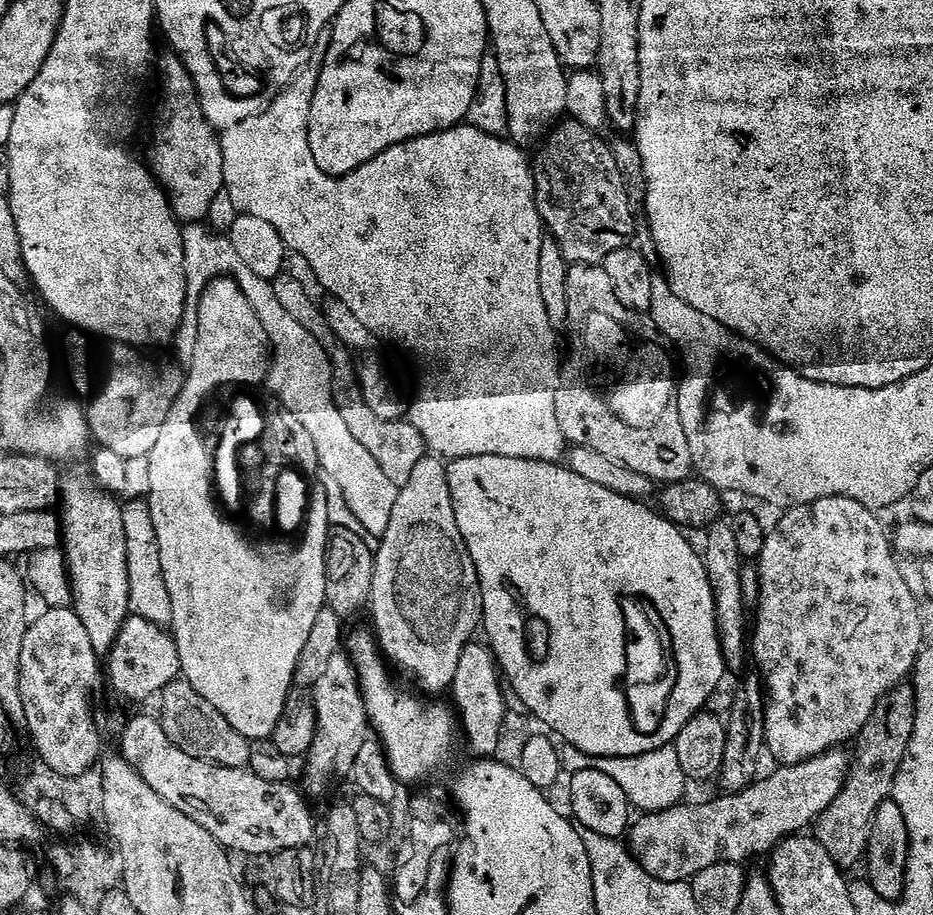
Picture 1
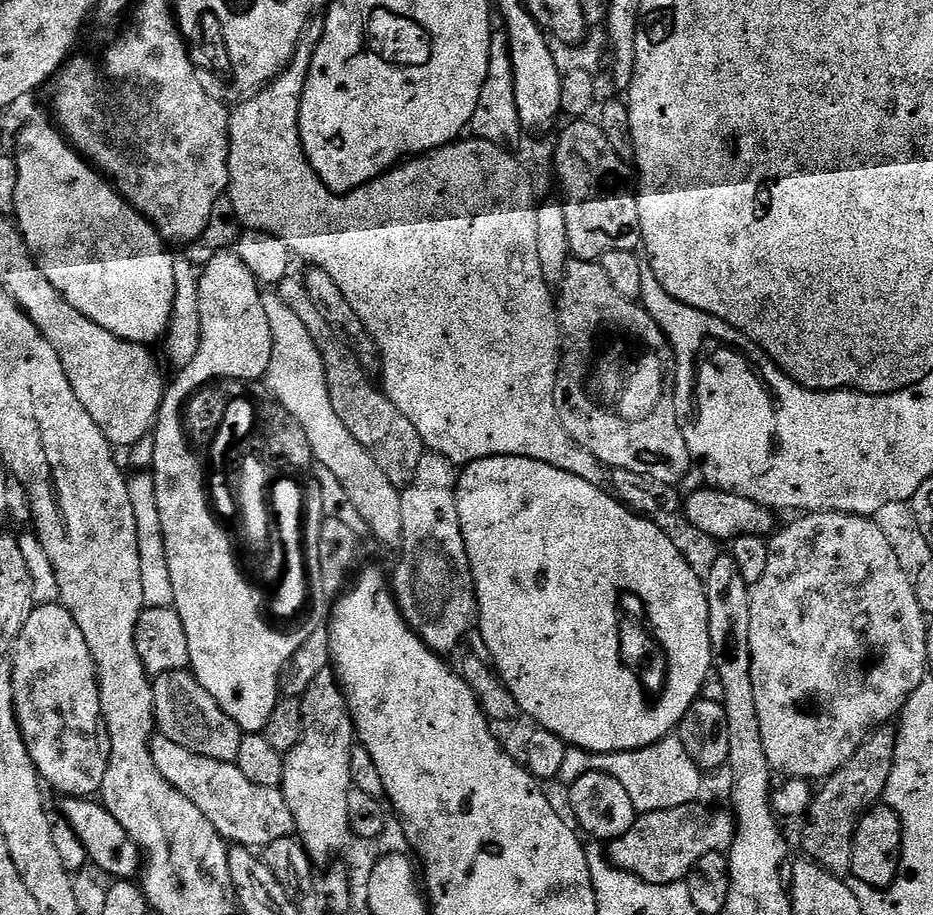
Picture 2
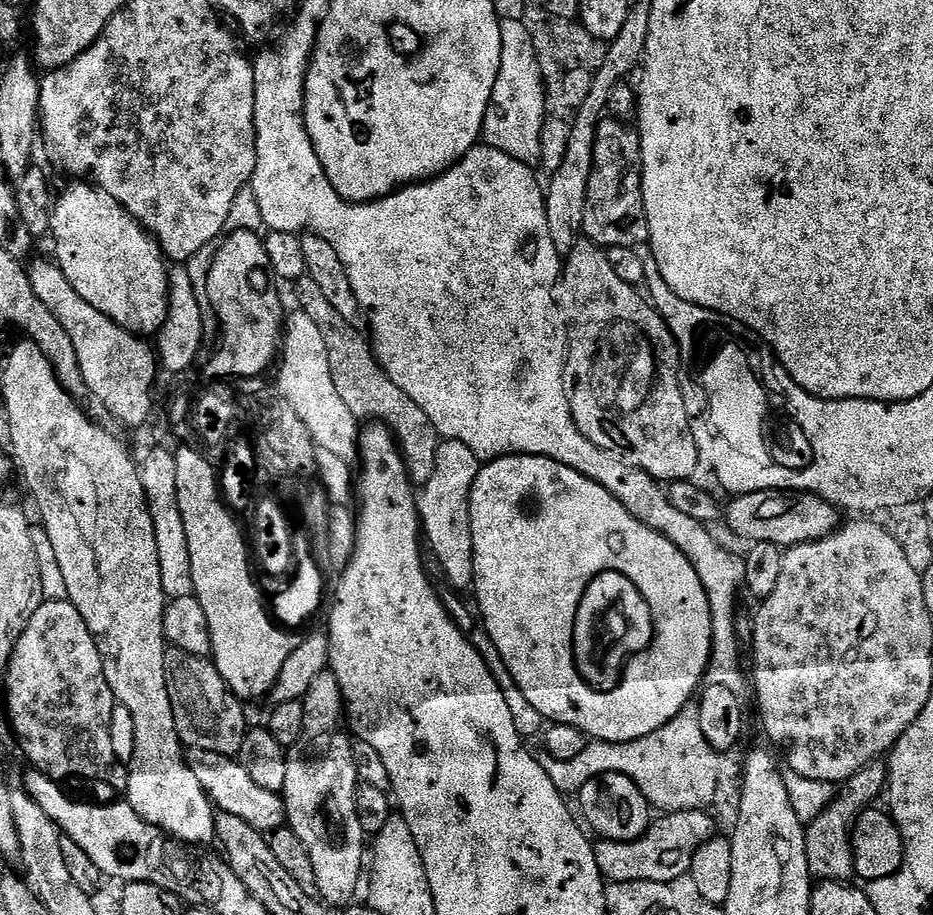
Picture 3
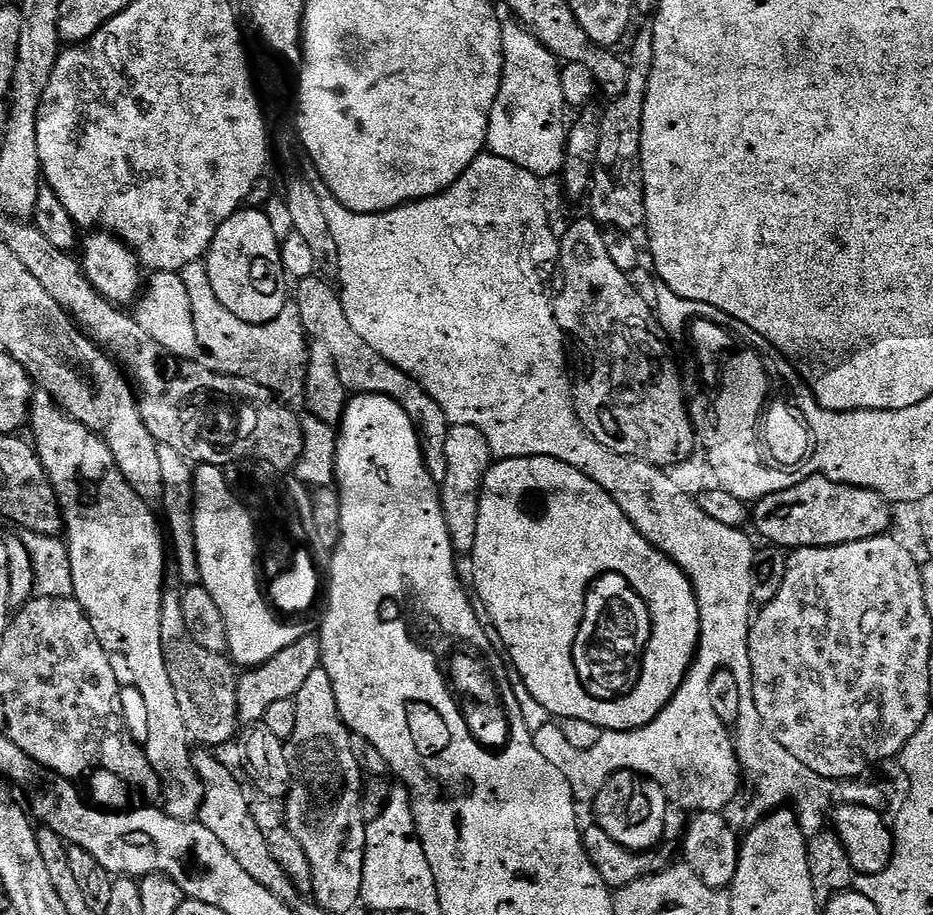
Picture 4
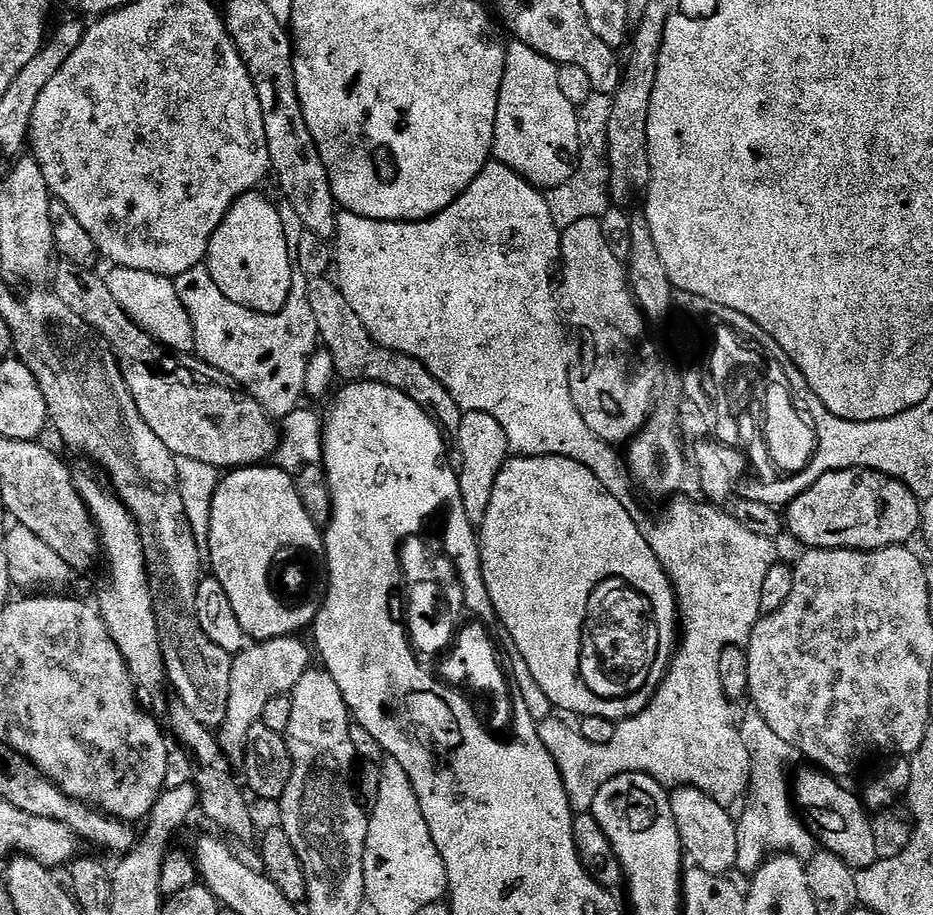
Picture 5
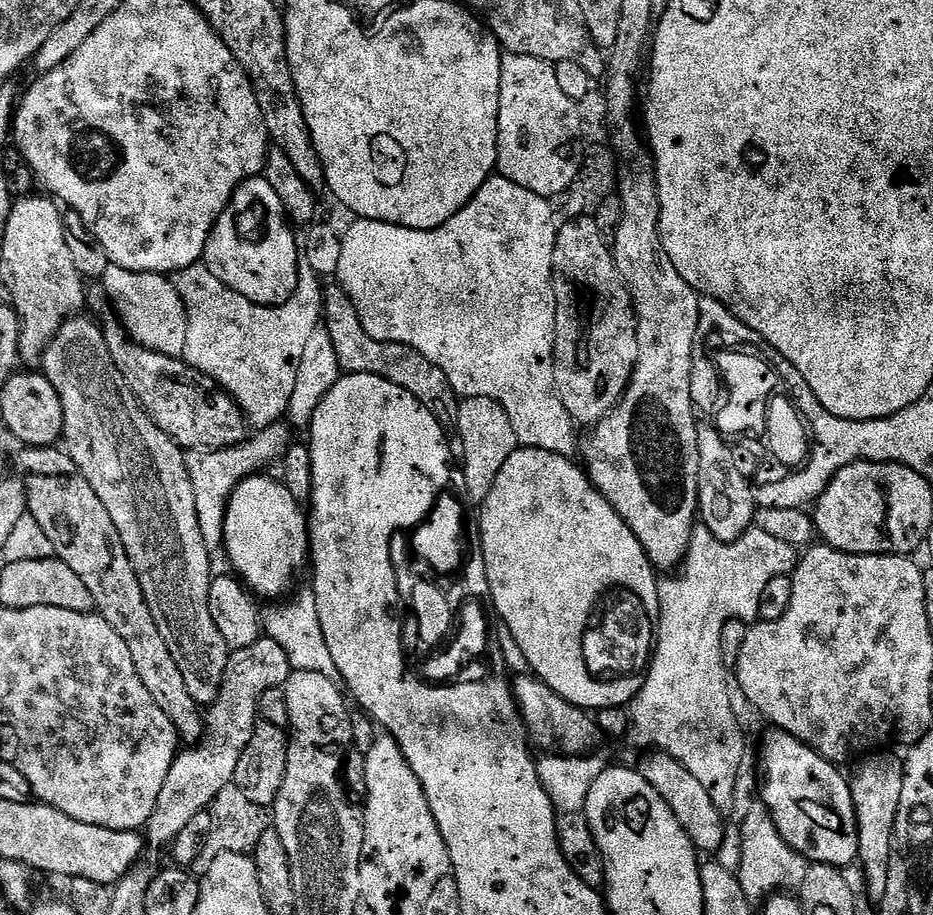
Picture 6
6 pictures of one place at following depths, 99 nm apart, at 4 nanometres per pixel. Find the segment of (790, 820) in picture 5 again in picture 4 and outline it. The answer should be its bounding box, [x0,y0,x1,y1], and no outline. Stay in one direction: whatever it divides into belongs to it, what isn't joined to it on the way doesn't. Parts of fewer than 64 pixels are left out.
[733,667,901,838]

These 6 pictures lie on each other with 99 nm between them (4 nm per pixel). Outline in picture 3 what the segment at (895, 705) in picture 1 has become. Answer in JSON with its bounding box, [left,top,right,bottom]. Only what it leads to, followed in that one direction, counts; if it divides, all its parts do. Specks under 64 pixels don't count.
[805,761,887,883]

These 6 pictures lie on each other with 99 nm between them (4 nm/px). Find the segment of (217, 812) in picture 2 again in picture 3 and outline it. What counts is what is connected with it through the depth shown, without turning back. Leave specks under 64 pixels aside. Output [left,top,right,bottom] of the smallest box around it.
[187,749,285,834]

